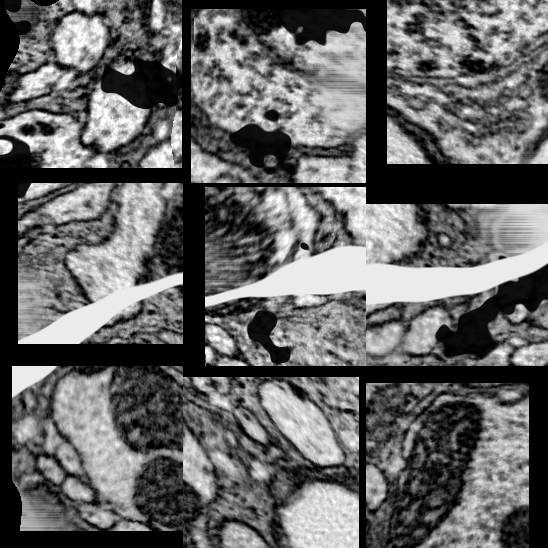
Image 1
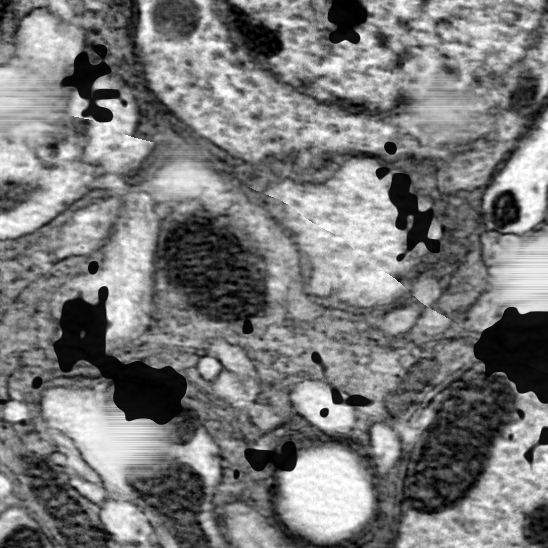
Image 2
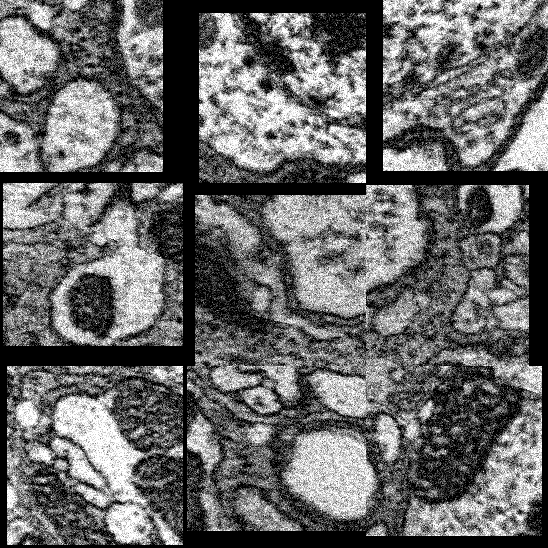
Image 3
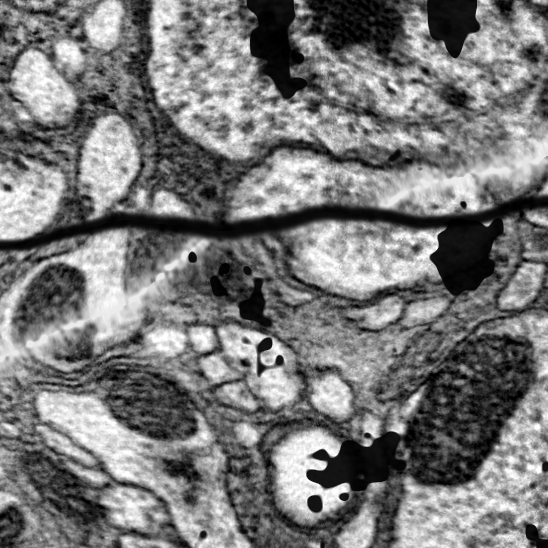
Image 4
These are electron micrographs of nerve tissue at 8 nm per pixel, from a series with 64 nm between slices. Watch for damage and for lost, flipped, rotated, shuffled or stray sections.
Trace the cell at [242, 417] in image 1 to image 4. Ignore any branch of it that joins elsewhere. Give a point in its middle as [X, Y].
[238, 396]

